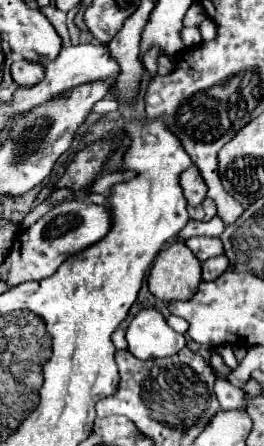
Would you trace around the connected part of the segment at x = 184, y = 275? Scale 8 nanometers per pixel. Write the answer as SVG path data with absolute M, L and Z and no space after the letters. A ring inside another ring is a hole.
M178 241L162 249L154 259L148 275L148 289L162 301L186 301L194 297L200 281L200 261L182 241Z

